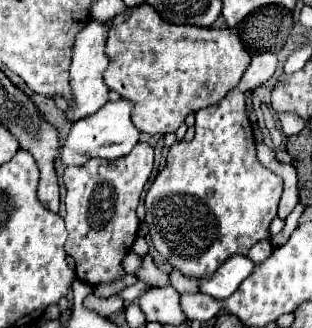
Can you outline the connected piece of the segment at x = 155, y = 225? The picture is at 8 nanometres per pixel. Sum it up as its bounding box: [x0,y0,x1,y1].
[146,52,283,278]

